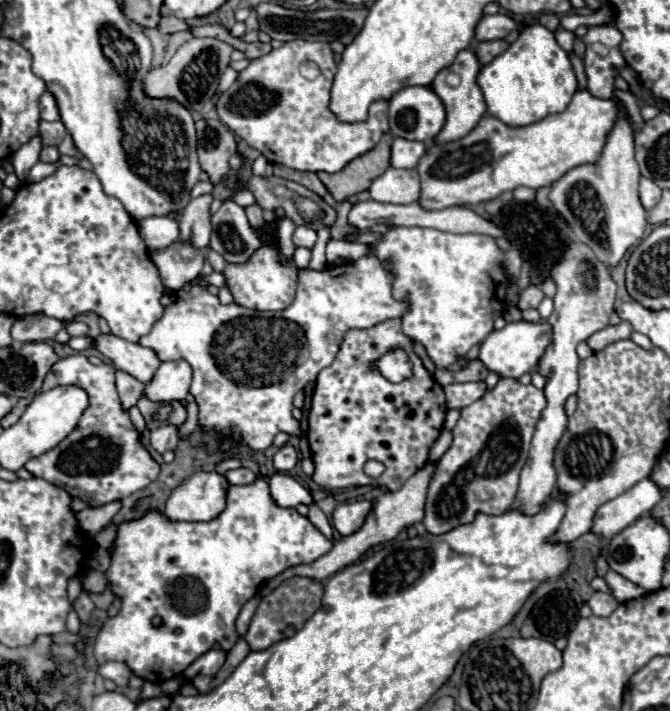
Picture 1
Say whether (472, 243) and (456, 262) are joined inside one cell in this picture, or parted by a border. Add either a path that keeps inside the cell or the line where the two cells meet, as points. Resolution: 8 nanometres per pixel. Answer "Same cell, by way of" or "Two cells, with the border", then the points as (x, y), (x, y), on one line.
Same cell, by way of (465, 254)

